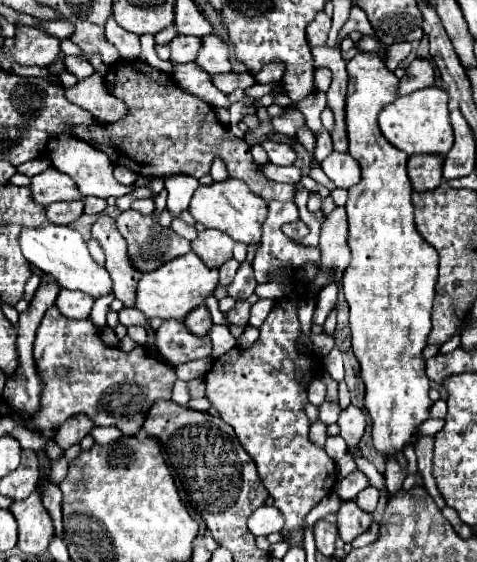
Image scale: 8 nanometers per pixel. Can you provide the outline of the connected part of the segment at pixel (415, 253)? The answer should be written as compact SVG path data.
M358 53L348 61L348 91L346 91L346 131L348 131L348 151L360 163L362 179L358 185L348 189L348 247L352 251L352 261L344 269L342 289L350 305L350 331L352 349L360 361L360 377L366 385L366 411L372 417L372 439L374 447L382 455L394 455L402 451L406 443L416 441L416 427L428 419L428 407L432 405L428 397L428 377L424 371L422 349L426 347L426 337L432 329L430 311L434 303L434 285L438 275L438 253L428 245L414 227L414 207L410 201L412 187L406 173L408 155L394 149L378 129L378 113L398 97L398 77L386 69L376 53Z

